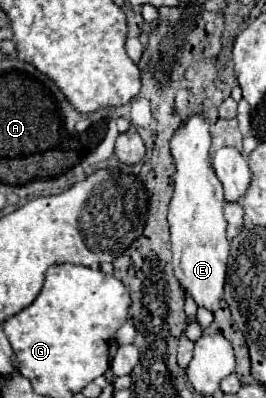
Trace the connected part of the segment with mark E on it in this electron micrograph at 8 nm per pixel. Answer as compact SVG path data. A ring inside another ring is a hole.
M191 116L171 138L171 154L175 158L177 174L175 194L169 204L169 226L175 278L199 308L215 312L223 296L229 240L225 238L227 222L223 218L223 186L211 168L209 146L209 124L201 116Z

